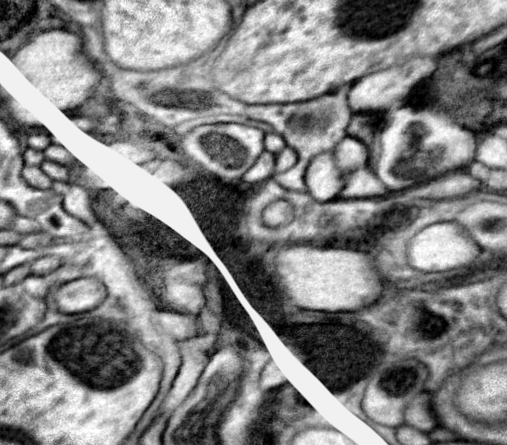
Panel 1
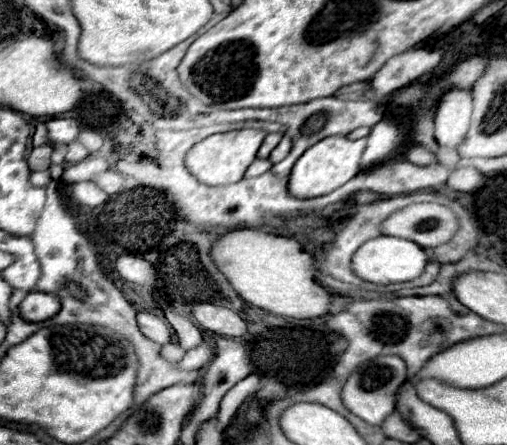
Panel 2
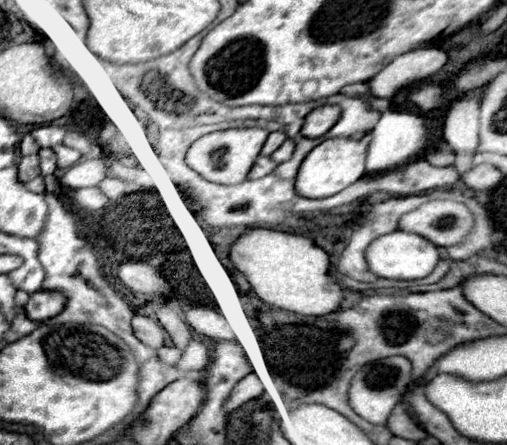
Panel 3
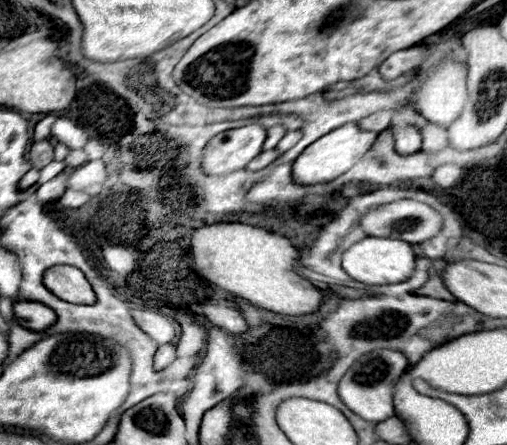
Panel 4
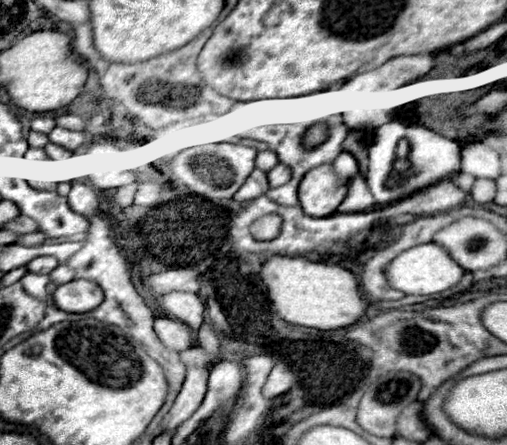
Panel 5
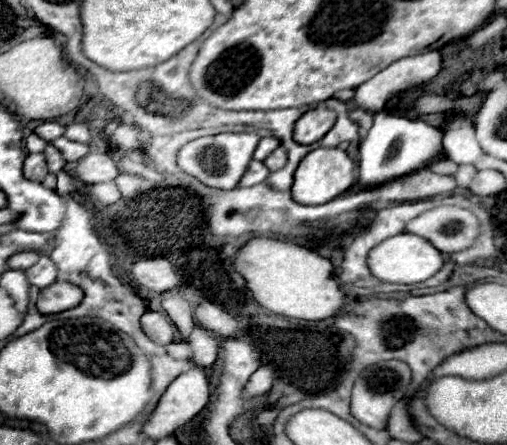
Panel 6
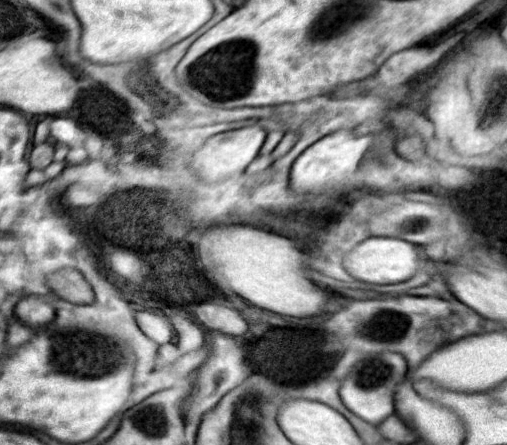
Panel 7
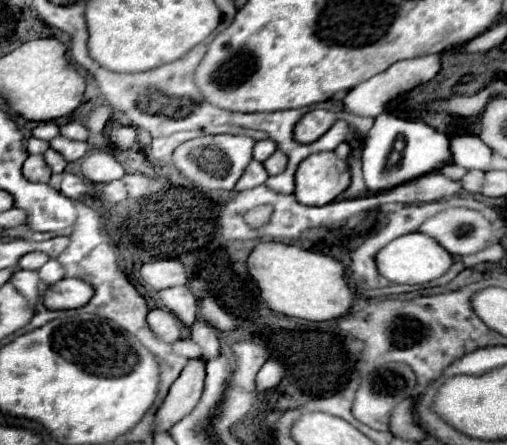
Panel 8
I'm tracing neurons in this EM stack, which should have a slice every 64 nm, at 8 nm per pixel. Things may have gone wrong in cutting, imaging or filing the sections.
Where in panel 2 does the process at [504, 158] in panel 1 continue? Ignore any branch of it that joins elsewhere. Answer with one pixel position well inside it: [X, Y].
[454, 117]

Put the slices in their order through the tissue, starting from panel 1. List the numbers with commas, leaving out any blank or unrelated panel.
1, 5, 8, 6, 3, 2, 7, 4

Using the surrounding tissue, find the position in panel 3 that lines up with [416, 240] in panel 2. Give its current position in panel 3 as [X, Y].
[422, 236]

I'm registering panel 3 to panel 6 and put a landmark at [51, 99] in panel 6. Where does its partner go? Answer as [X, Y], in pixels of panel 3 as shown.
[42, 105]

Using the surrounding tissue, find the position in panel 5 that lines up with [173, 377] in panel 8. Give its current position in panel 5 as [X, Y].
[175, 390]

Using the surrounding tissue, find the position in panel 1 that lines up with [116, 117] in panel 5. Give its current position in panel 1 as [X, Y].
[126, 116]

